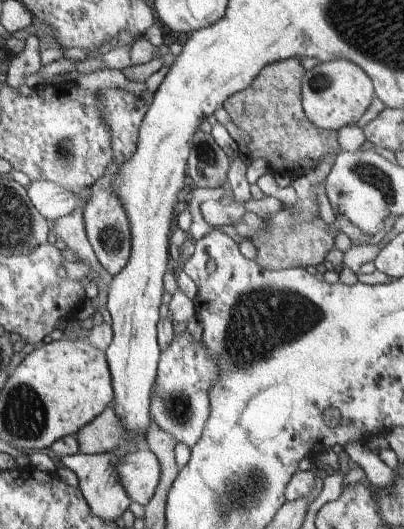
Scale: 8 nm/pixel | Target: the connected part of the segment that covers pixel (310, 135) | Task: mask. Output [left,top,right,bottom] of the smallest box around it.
[224,57,340,178]

